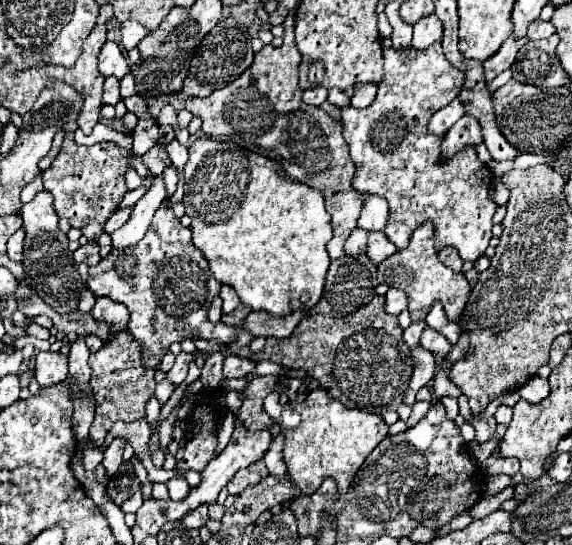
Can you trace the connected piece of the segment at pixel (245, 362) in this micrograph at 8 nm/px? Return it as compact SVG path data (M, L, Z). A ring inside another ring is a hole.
M227 355L225 357L225 363L223 363L223 375L227 379L239 379L239 377L245 377L247 373L251 373L255 369L257 363L249 361L249 359L243 359L239 355Z

